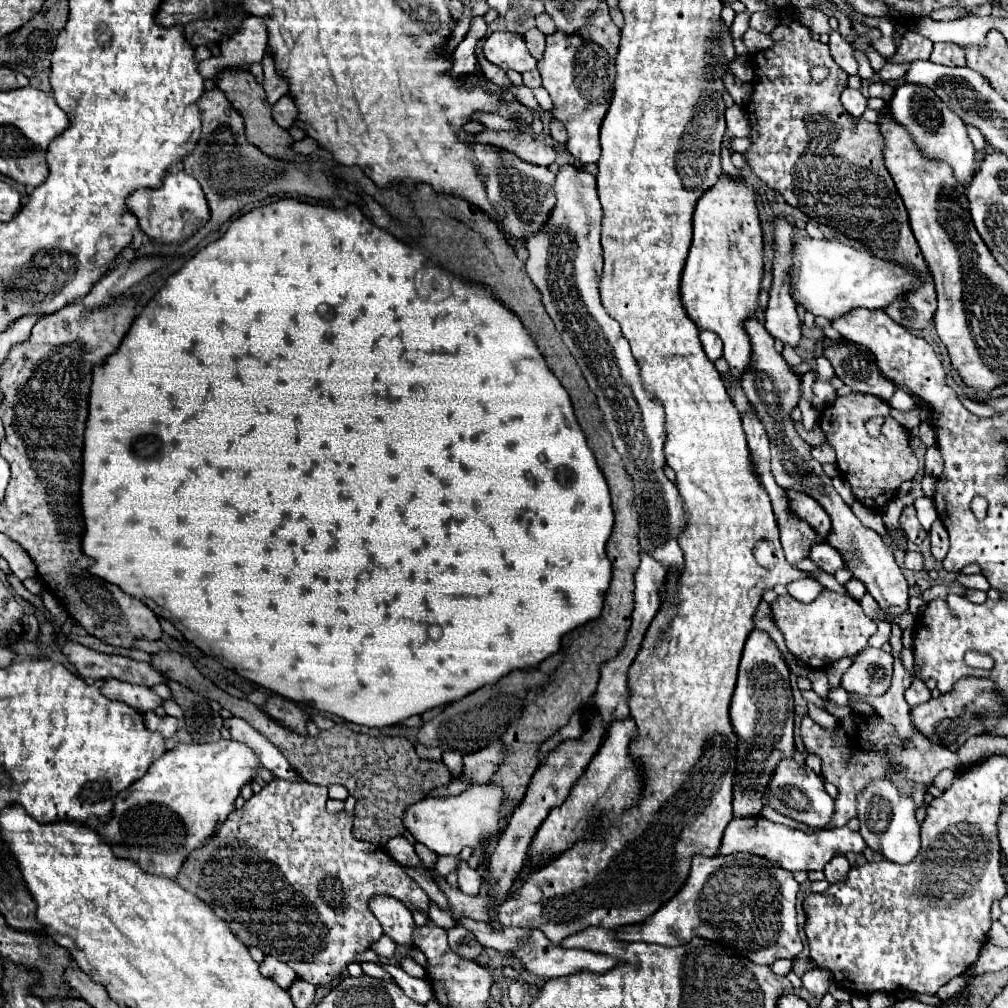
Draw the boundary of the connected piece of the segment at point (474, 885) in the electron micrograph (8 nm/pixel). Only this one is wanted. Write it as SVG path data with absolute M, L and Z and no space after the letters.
M463 860L459 864L457 874L459 874L459 890L469 894L469 896L477 896L479 890L481 890L481 884L483 884L481 882L481 874L477 870L469 868L467 862L463 862Z

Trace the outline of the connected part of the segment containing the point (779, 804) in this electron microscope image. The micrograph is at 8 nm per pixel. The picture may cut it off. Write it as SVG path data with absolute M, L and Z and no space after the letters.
M781 758L781 762L777 764L771 782L765 788L765 806L811 828L827 826L833 816L833 798L825 792L823 778L815 774L809 766L799 764L795 758Z

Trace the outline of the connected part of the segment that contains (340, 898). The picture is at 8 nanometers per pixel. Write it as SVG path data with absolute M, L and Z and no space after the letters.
M275 778L259 794L253 794L245 802L245 806L241 810L233 810L227 816L227 820L221 824L217 834L205 846L201 846L201 848L197 848L197 850L193 850L189 854L189 858L183 862L183 866L179 870L179 878L175 878L179 882L179 886L183 886L185 890L193 892L201 900L205 900L213 908L213 912L229 924L229 928L233 930L237 940L241 940L245 946L261 948L263 954L267 954L267 956L279 958L281 962L291 966L301 980L307 980L307 982L311 982L315 986L325 986L325 984L333 982L335 978L339 978L339 974L343 970L347 970L347 966L351 962L355 962L357 954L367 952L371 948L371 944L377 942L383 936L381 924L377 922L377 918L369 910L369 900L371 898L375 898L375 896L391 896L391 898L403 902L411 912L423 912L423 914L429 912L429 898L417 886L417 882L407 874L405 866L395 862L383 848L377 848L375 844L357 840L353 836L353 832L351 832L353 830L353 814L347 812L347 810L331 814L331 812L327 812L325 802L327 802L327 788L325 786L317 786L317 784L309 784L309 782L289 782L289 780Z

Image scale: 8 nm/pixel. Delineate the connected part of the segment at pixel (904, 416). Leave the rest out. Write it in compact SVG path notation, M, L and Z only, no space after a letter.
M913 408L913 410L891 410L891 416L895 420L899 420L907 430L915 430L919 424L921 424L921 418L919 418L919 408Z

